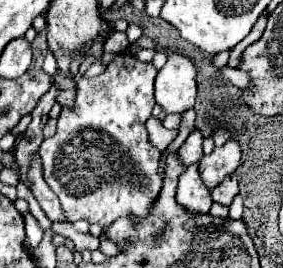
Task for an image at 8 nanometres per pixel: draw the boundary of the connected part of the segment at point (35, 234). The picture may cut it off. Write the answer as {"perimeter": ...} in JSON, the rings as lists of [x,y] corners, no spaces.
{"perimeter":[[[29,211],[23,213],[23,219],[25,219],[25,231],[27,231],[27,245],[29,245],[29,249],[33,249],[33,247],[37,247],[41,243],[43,231],[41,231],[37,219]]]}

